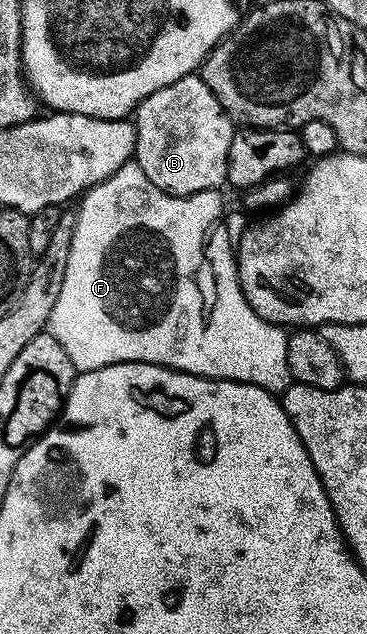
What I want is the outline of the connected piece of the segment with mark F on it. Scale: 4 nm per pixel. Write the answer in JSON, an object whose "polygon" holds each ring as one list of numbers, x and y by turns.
{"polygon":[[132,160,125,163,116,174,109,176,104,182,98,182,82,195,78,203,79,210,75,214,73,228,73,244,69,244,69,260,65,264,65,278,61,280,61,292,57,302,53,304,49,333,55,337,57,344,65,348,69,360,76,371,96,370,122,362,148,362,154,366,167,366,170,370,180,370,186,374,196,374,202,378,224,378,230,382,248,382,260,386,276,396,282,395,293,379,287,367,288,331,282,325,266,322,245,300,243,289,239,283,239,267,235,265,233,234,227,231,223,223,223,198,219,190,206,190,186,196,166,194,157,188,141,172,138,162]]}

